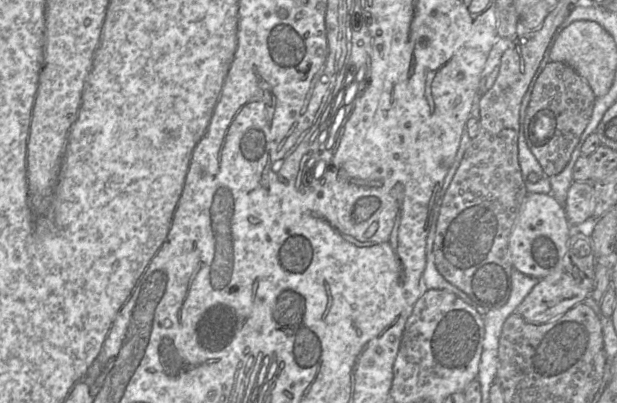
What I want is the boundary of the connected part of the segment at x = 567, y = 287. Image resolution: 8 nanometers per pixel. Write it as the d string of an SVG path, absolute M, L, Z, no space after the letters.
M566 272L551 274L538 281L515 313L530 324L548 323L582 303L593 286L593 279L577 281Z

